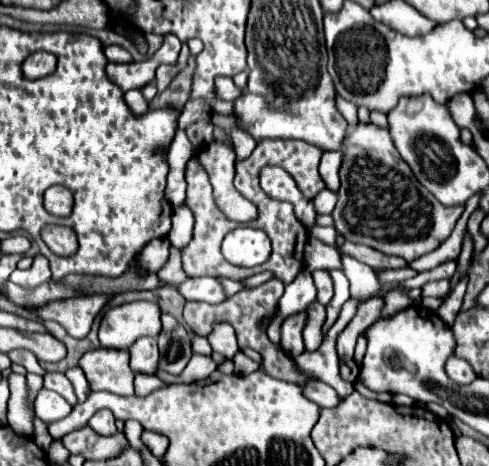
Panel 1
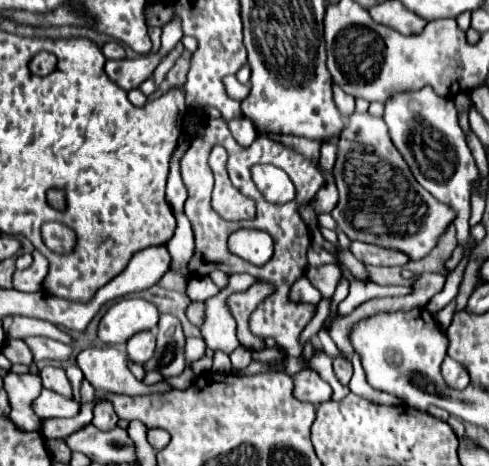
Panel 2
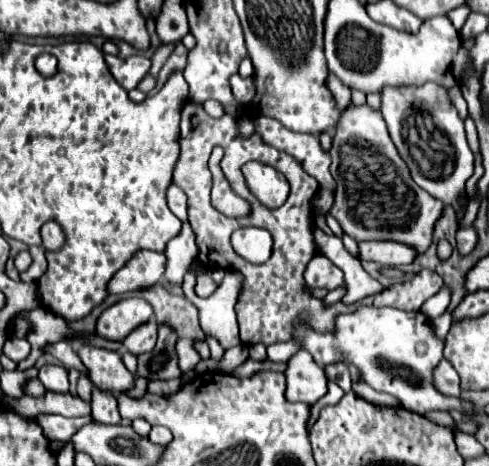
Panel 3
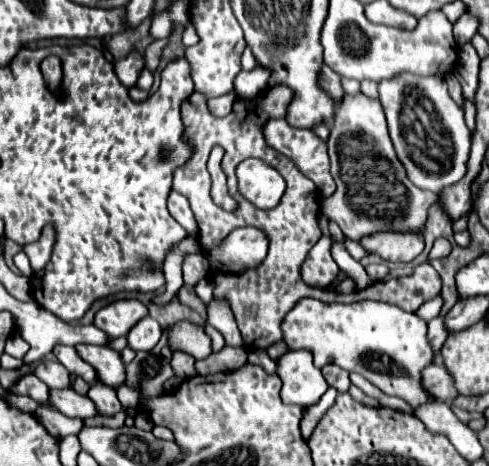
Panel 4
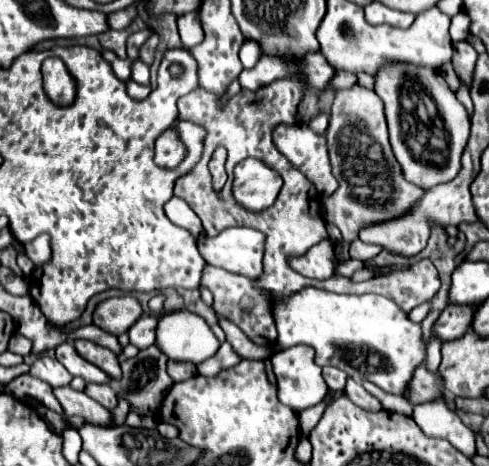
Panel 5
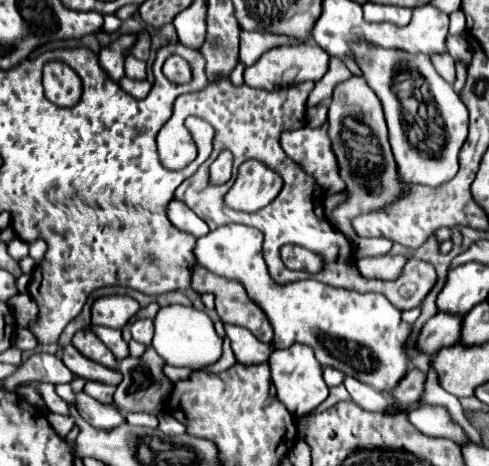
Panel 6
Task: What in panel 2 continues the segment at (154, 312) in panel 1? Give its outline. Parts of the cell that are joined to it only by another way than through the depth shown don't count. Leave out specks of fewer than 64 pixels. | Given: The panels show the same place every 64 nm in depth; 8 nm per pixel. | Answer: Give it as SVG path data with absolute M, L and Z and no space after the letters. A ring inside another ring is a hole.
M120 300L108 308L98 326L102 344L126 344L134 334L154 330L158 324L158 308L148 300Z

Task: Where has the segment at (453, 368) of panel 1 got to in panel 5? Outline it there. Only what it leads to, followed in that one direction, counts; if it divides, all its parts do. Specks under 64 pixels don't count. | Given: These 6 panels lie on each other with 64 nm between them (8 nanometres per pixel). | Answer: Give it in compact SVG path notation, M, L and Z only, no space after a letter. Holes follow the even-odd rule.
M424 364L416 370L416 376L412 378L412 396L408 400L412 404L430 402L430 400L442 400L444 396L444 384L438 374L432 374Z

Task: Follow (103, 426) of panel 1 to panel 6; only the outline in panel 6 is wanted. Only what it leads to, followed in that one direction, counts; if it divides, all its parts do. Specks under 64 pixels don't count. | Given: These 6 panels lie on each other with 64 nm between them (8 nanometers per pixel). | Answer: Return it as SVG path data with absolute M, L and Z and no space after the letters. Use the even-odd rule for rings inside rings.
M86 382L84 386L84 392L88 396L92 396L94 400L102 402L102 404L114 404L112 396L114 396L114 386L108 386L108 384L100 384L100 382Z

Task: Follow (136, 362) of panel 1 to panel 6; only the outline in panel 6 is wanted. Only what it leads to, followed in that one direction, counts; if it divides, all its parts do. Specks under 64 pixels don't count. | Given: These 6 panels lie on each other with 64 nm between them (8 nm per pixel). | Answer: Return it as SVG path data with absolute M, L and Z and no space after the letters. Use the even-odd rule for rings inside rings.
M138 318L138 320L130 326L130 332L132 332L132 340L150 346L152 336L154 336L154 324L152 324L150 318Z

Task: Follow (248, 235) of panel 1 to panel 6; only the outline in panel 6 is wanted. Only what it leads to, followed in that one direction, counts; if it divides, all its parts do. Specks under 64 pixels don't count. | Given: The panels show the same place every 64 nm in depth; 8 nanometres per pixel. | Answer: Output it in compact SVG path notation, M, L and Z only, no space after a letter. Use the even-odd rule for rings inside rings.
M228 224L228 226L222 226L214 232L208 232L202 238L198 238L194 254L198 258L198 264L210 268L218 276L234 278L244 284L244 288L248 290L252 300L256 300L260 304L260 308L266 312L272 328L276 328L274 348L288 348L296 342L308 344L314 348L316 360L322 366L332 366L380 392L384 392L384 390L392 392L398 386L398 382L404 378L404 374L408 372L408 364L410 364L408 340L412 334L412 324L400 320L402 310L398 310L382 294L350 292L350 290L342 290L342 288L332 288L332 286L316 282L316 280L302 280L296 284L286 284L286 286L274 284L272 278L268 276L268 270L264 264L263 240L264 234L256 228L250 228L244 224Z

